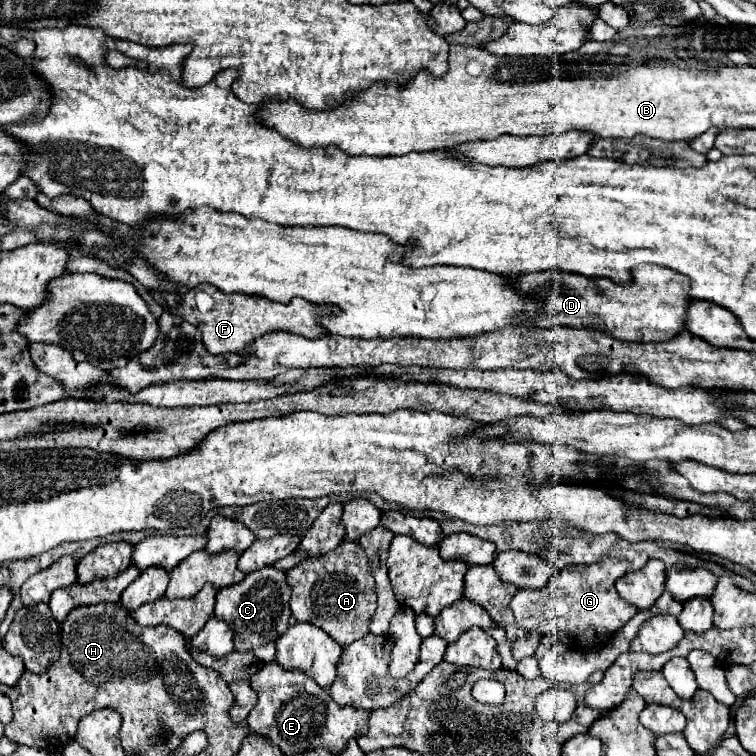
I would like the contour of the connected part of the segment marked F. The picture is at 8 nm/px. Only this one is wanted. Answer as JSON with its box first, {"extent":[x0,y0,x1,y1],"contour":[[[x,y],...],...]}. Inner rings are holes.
{"extent":[168,284,324,354],"contour":[[[202,284],[200,290],[214,298],[214,308],[210,312],[200,312],[196,308],[196,302],[194,302],[196,290],[186,292],[178,302],[178,306],[168,308],[168,312],[194,324],[202,332],[202,342],[210,354],[226,354],[226,352],[242,354],[244,348],[254,338],[272,330],[284,330],[306,338],[316,338],[324,334],[324,330],[318,326],[320,310],[312,308],[312,304],[308,304],[306,300],[292,300],[292,304],[286,306],[286,304],[272,304],[272,300],[260,300],[260,296],[224,296],[222,292],[216,292],[216,288],[206,284]]]}

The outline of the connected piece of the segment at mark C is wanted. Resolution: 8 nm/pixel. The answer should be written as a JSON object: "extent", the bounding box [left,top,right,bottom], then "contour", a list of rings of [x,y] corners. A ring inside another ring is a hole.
{"extent":[214,566,290,652],"contour":[[[268,566],[256,572],[246,574],[240,584],[220,588],[216,594],[216,610],[214,616],[228,622],[236,636],[236,650],[246,652],[254,646],[262,646],[268,642],[276,642],[280,634],[290,626],[290,586],[286,582],[286,574]]]}

